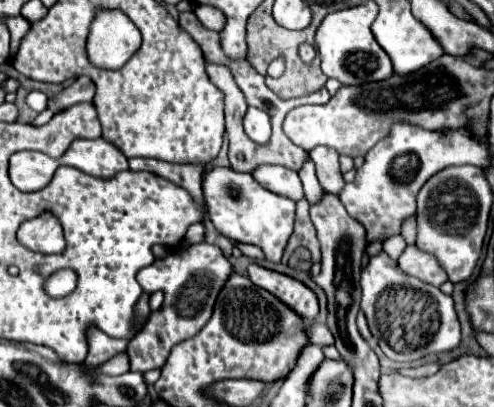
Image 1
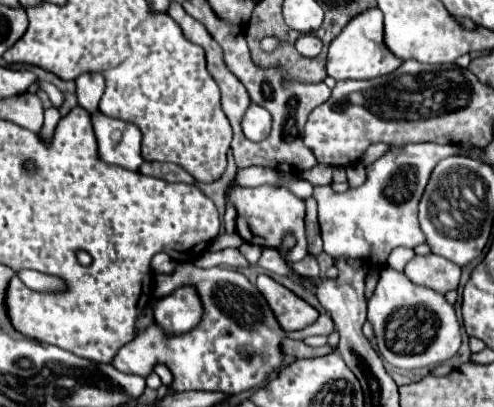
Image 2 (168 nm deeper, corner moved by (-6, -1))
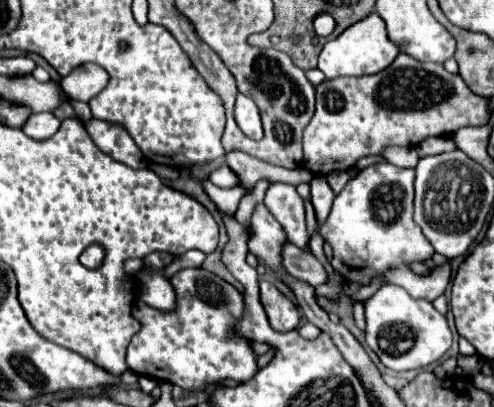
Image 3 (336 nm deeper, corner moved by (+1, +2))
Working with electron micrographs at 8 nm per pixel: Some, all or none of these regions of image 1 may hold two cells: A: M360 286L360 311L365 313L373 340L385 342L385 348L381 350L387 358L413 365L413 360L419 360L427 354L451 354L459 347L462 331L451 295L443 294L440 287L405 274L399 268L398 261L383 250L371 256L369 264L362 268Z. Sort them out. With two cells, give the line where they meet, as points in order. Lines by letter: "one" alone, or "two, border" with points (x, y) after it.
A: one

